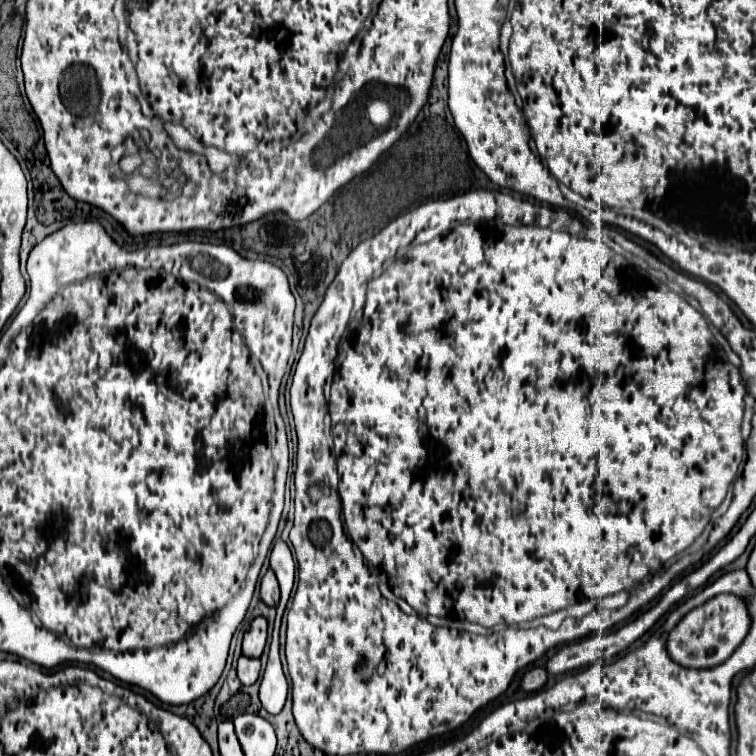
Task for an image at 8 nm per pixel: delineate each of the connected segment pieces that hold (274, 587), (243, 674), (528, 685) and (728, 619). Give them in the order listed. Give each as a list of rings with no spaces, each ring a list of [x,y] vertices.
[[[267,570],[267,574],[261,580],[261,600],[267,606],[277,606],[277,600],[279,600],[279,584],[277,584],[277,578],[275,578],[275,574],[271,570]]]
[[[241,656],[237,662],[237,676],[245,686],[251,686],[259,678],[259,660],[257,658],[245,658]]]
[[[533,668],[523,676],[521,688],[527,692],[537,692],[547,684],[547,678],[549,678],[549,672],[545,672],[545,668]]]
[[[719,594],[693,608],[669,634],[669,656],[689,668],[711,668],[725,662],[749,632],[749,608],[743,596]]]

